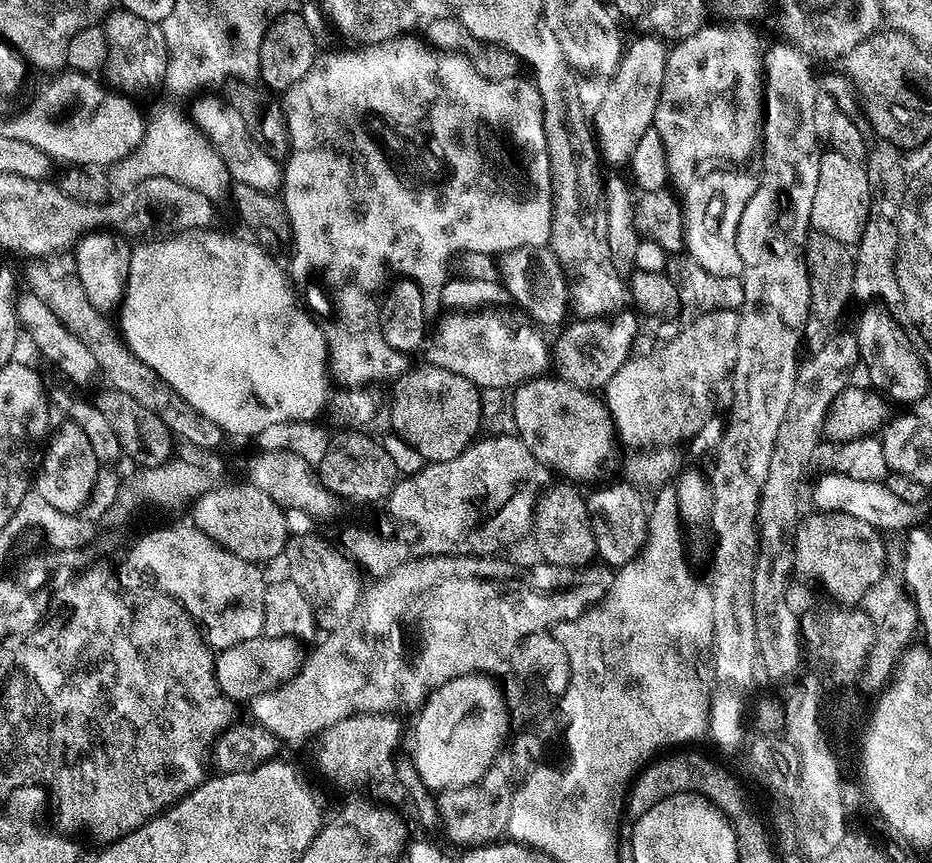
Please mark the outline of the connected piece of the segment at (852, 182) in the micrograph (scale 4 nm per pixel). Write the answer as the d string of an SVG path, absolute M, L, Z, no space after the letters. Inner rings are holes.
M844 150L821 151L818 162L818 190L814 190L814 206L810 206L810 222L815 231L830 234L837 242L849 246L861 239L868 222L868 207L872 205L872 187L868 181L868 169L859 159L853 158Z

